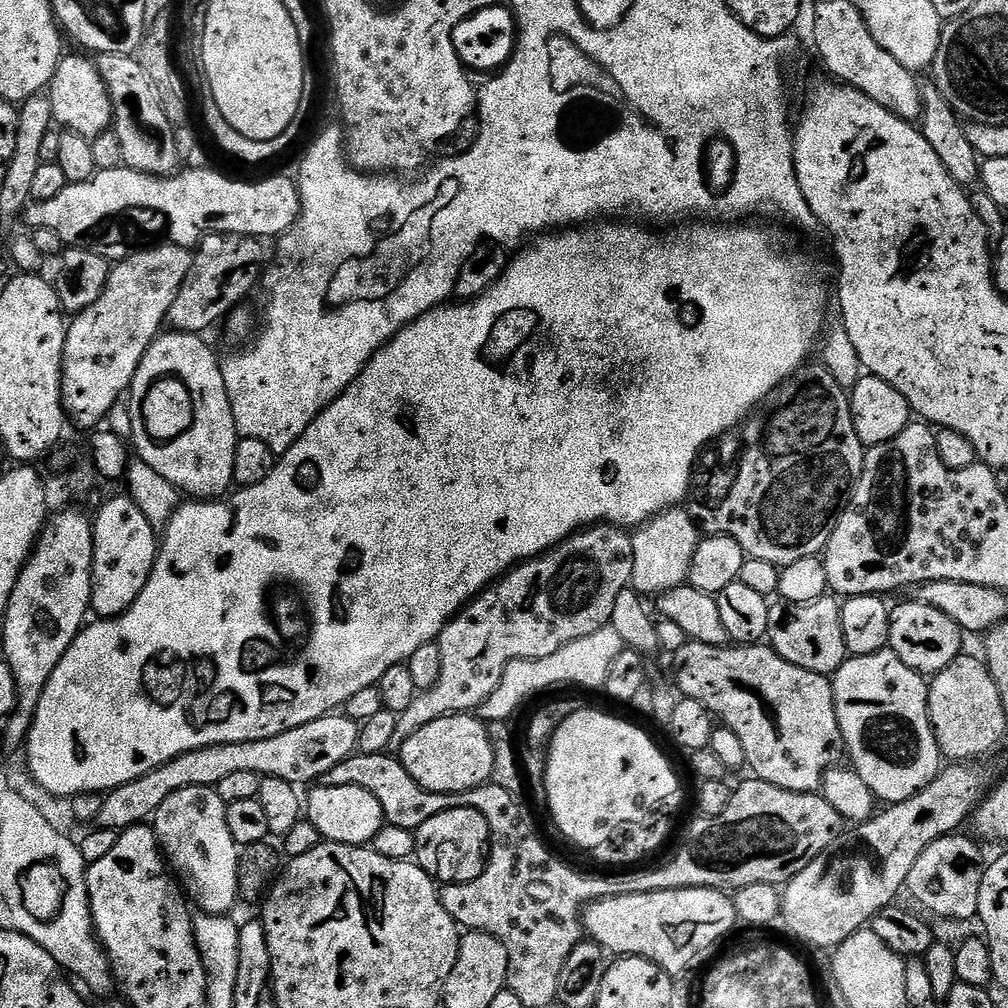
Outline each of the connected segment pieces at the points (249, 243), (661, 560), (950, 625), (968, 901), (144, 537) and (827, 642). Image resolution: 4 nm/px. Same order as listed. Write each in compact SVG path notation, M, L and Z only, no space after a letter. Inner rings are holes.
M214 232L211 236L204 237L195 249L192 265L186 274L186 282L182 282L182 290L170 302L167 323L173 329L181 332L207 333L207 328L212 328L216 323L223 321L233 310L239 309L240 304L256 288L260 280L260 271L264 268L264 248L255 236L243 236L234 232Z
M684 506L667 509L659 516L652 517L631 533L634 546L634 570L631 587L645 598L655 597L672 588L688 584L690 566L694 562L696 548L700 545L701 533L696 533L696 524L688 517Z
M909 598L905 604L892 608L888 648L895 656L902 658L906 666L925 677L931 678L946 670L954 658L962 655L960 636L962 637L961 628L949 616L942 614L942 610L934 610L934 606L926 606L920 600Z
M964 834L943 836L930 842L930 846L918 854L918 862L914 862L914 870L910 870L906 885L907 895L912 895L936 915L946 916L950 920L968 920L977 915L978 894L982 890L986 867L986 859L980 853L981 845L971 835L960 835Z
M128 494L108 500L94 512L92 559L92 607L97 617L121 616L142 594L158 551L158 532Z
M829 594L820 600L810 602L776 602L768 609L767 643L786 662L794 662L794 666L802 666L802 670L817 672L831 677L848 659L846 634L842 634L841 601Z

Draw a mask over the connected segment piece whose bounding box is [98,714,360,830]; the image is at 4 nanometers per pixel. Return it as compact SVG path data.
M329 714L322 718L314 718L314 722L294 726L294 730L274 734L272 738L262 738L254 742L214 744L190 750L150 770L150 774L134 778L134 782L126 782L113 788L104 797L104 805L98 813L98 824L102 828L117 830L133 828L135 824L151 821L162 802L170 798L170 794L190 786L213 787L222 782L222 778L227 778L238 770L250 770L250 774L258 774L262 778L273 776L297 786L308 783L311 785L313 782L323 781L326 773L334 770L338 762L353 756L359 747L360 724L347 714Z

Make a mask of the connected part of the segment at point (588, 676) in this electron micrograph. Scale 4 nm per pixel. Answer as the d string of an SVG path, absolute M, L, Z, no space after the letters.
M612 627L594 630L586 638L578 638L562 650L550 654L550 658L538 658L537 660L515 660L506 666L502 674L502 682L498 682L498 690L486 698L478 709L478 716L485 722L493 720L513 719L512 715L527 702L531 696L536 696L539 692L544 692L547 688L552 688L555 684L581 684L584 688L603 689L608 682L608 675L614 660L618 658L626 645L622 634Z

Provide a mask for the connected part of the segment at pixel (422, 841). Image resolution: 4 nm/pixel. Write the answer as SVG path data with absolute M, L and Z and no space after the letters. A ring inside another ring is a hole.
M457 805L439 812L415 829L417 864L442 884L461 884L477 880L487 867L491 849L489 820L477 808Z

